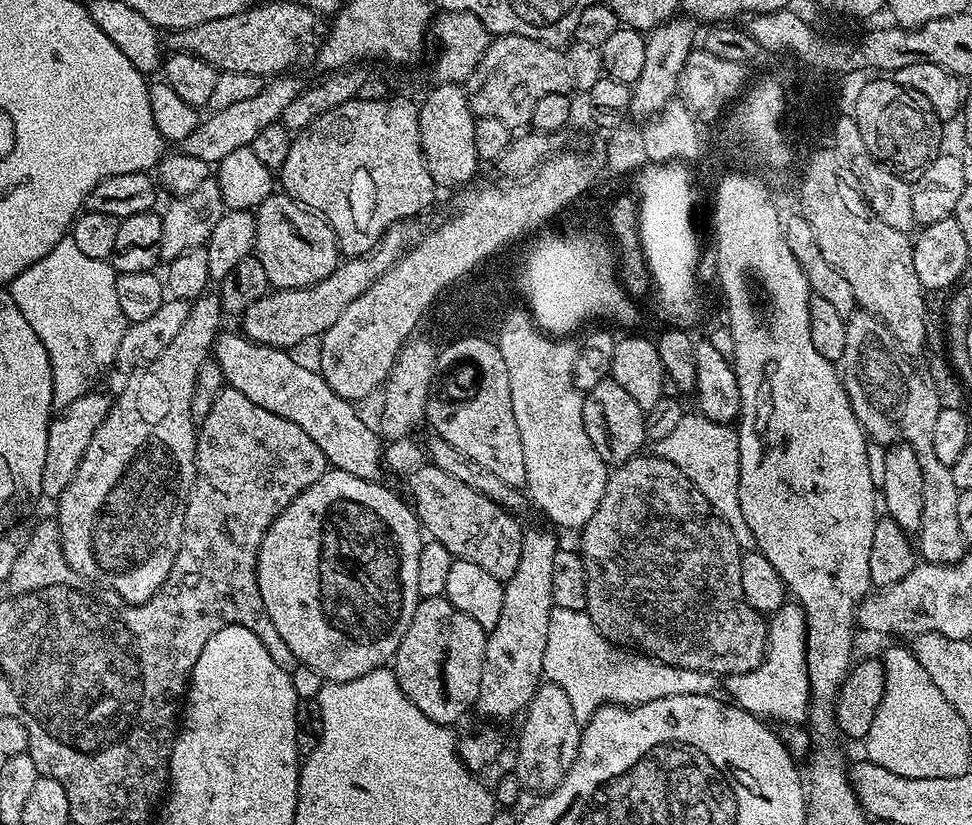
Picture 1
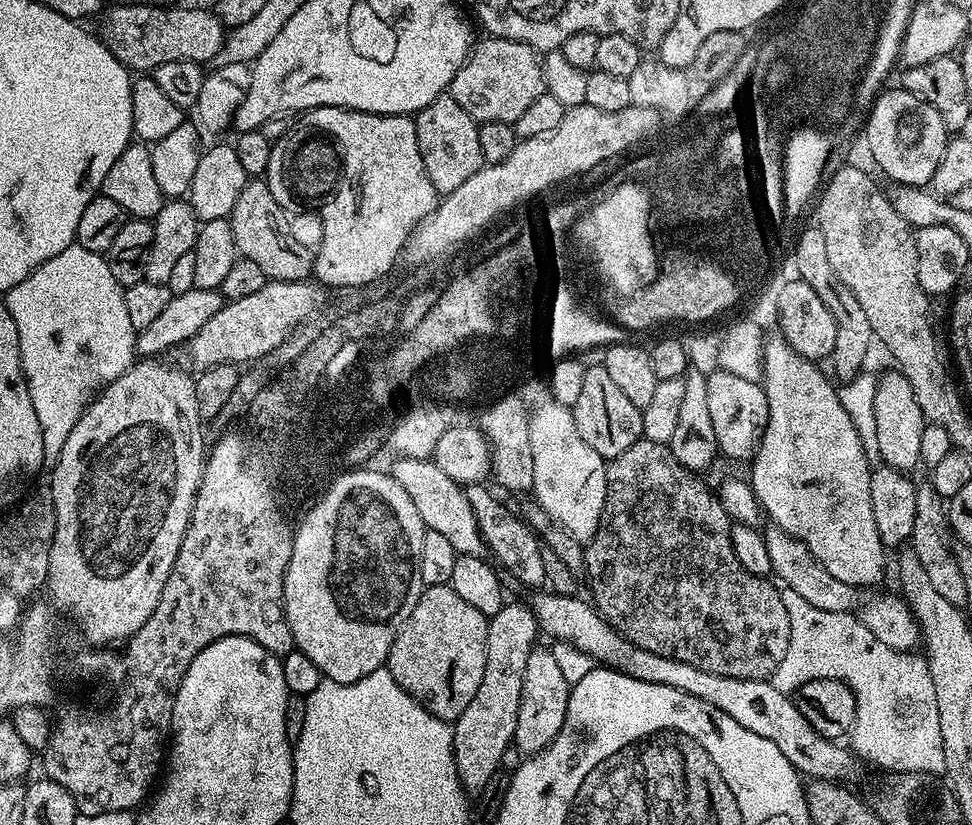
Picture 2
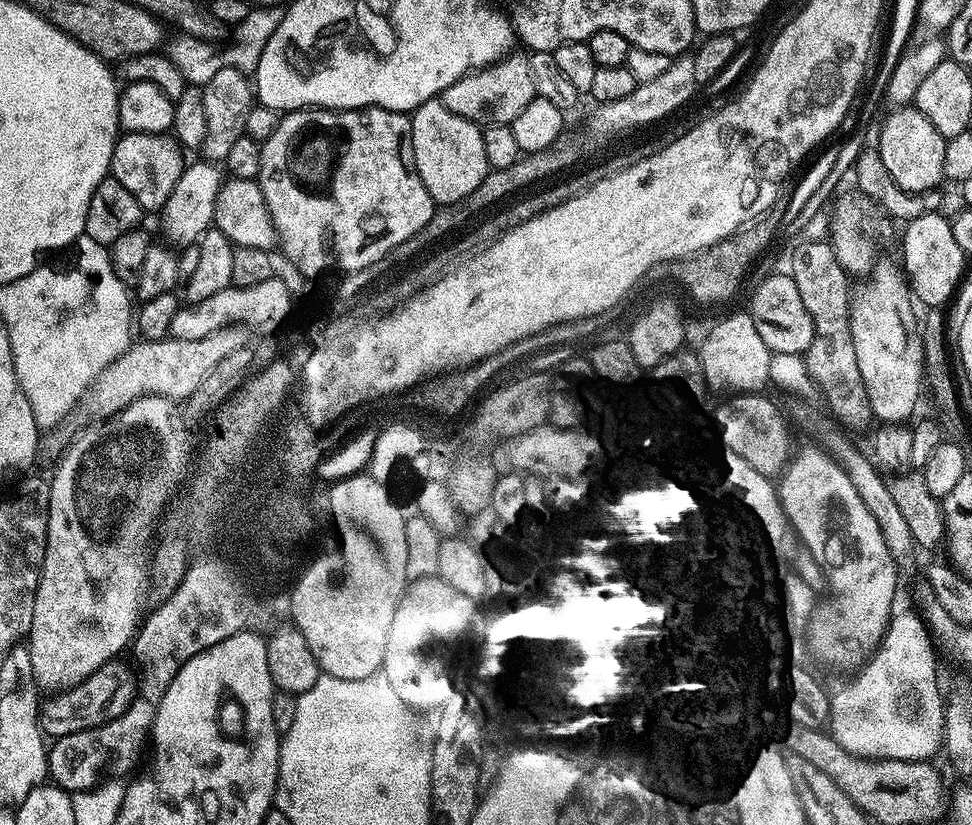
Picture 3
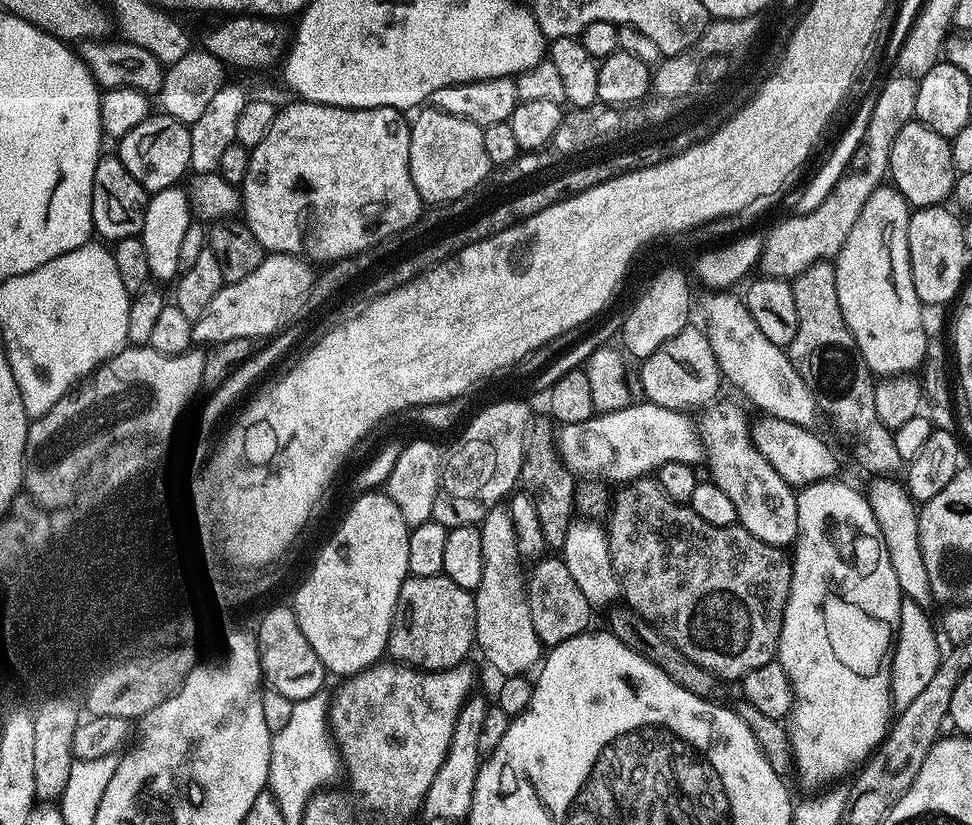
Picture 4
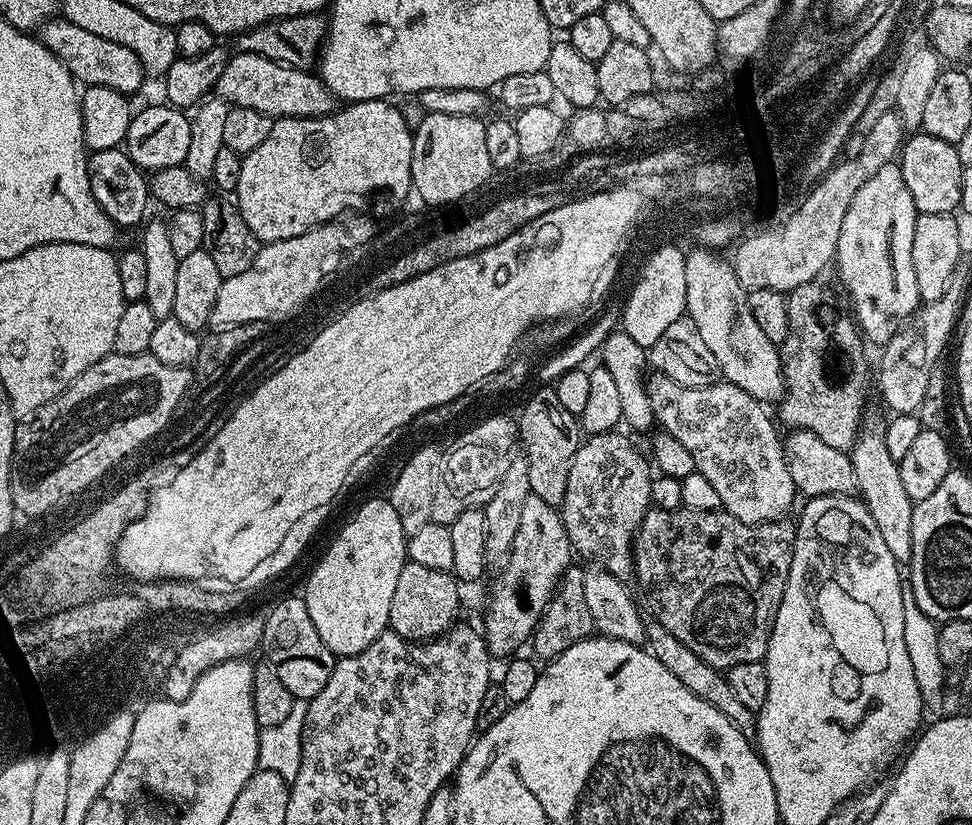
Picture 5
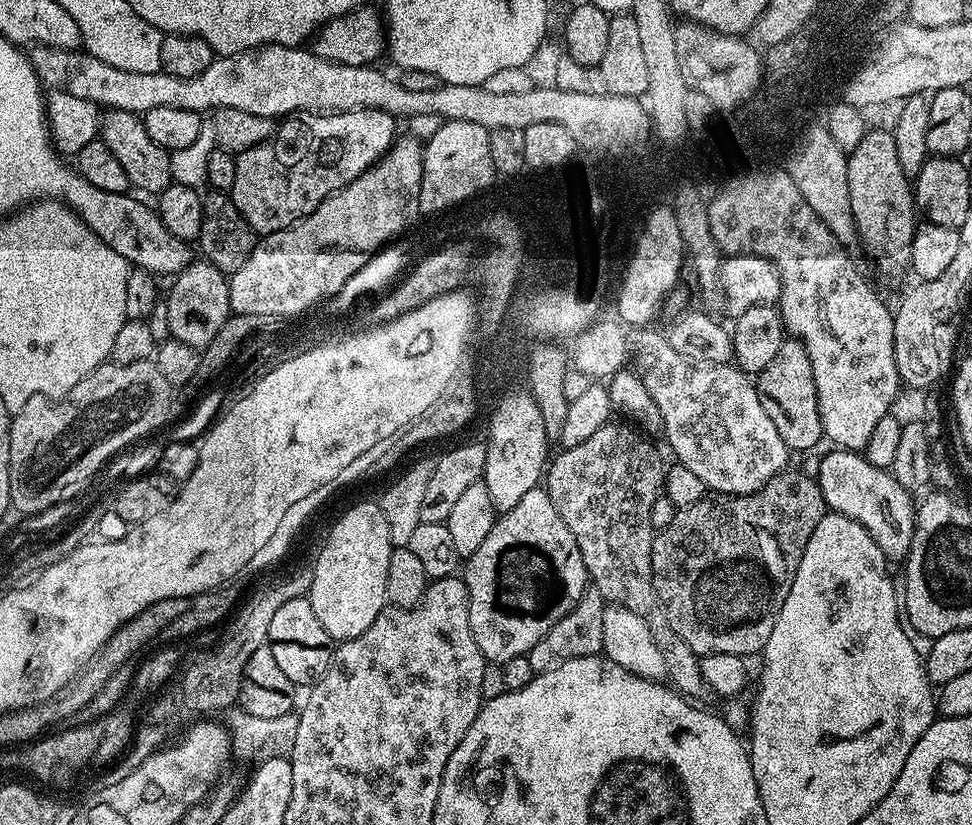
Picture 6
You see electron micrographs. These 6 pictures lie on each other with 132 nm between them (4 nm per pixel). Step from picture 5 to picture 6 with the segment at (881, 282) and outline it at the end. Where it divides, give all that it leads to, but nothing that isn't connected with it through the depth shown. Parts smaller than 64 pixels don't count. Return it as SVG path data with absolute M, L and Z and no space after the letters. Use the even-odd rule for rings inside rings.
M869 130L858 146L847 153L848 185L850 186L850 210L856 223L859 243L876 259L876 266L884 276L896 280L905 271L909 271L912 259L910 246L918 227L918 209L914 203L914 188L910 178L898 166L898 149L894 147L891 131L875 132Z

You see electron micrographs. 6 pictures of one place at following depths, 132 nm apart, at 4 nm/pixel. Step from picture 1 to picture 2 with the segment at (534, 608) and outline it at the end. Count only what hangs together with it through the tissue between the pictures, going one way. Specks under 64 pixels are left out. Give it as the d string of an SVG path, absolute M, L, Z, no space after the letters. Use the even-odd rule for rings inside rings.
M506 602L500 607L498 614L489 619L486 634L486 670L482 674L478 694L470 698L470 706L466 706L466 710L462 710L462 714L452 724L452 753L456 759L456 773L464 791L469 794L481 793L490 778L497 775L502 752L512 740L518 722L518 702L522 696L522 674L526 672L526 658L537 643L536 636L538 637L536 615L527 603Z

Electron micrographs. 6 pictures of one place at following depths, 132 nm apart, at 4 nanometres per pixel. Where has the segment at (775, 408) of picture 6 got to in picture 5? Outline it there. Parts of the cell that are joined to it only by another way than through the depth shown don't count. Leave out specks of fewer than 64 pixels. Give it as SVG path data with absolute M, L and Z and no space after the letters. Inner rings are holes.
M811 280L802 286L798 286L793 292L787 293L786 296L788 302L788 333L783 342L778 345L780 349L780 365L782 366L782 374L784 375L784 394L778 401L778 407L780 407L780 418L778 417L778 420L781 425L783 425L782 423L785 424L785 429L809 432L818 438L822 438L822 442L826 442L826 446L834 446L834 450L848 452L856 440L856 435L860 432L862 417L866 412L866 409L864 409L864 399L868 396L868 382L870 386L870 368L868 372L868 356L864 353L866 344L862 339L862 333L859 327L847 315L845 315L846 317L840 316L839 310L836 309L836 300L832 297L831 290L826 285L820 283L816 280ZM828 363L836 364L836 376L832 376L831 370L828 369Z

